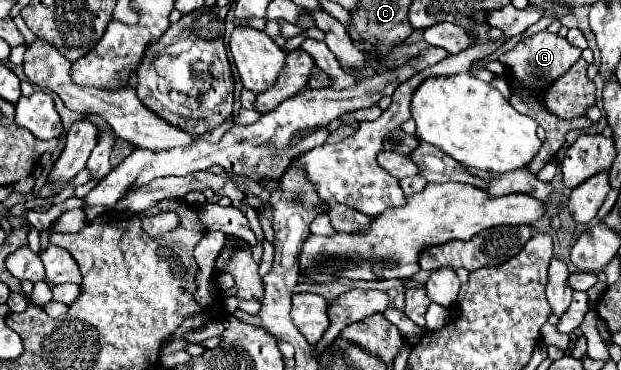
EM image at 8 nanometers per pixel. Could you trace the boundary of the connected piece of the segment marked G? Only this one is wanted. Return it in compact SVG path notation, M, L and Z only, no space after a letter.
M540 31L532 37L526 37L522 41L518 41L510 51L504 51L498 55L498 61L506 67L506 73L510 73L512 83L510 83L510 105L514 109L518 109L522 115L530 115L544 131L546 131L546 141L542 143L538 155L534 157L534 163L528 163L526 169L530 173L538 173L548 161L552 161L558 153L558 149L564 145L564 137L568 131L572 129L588 129L592 125L592 121L588 117L580 117L580 119L558 119L554 117L554 113L546 111L546 105L542 103L542 95L546 91L546 87L550 87L550 83L554 83L554 79L562 77L578 59L580 53L576 47L572 47L566 39L552 35L548 31Z

